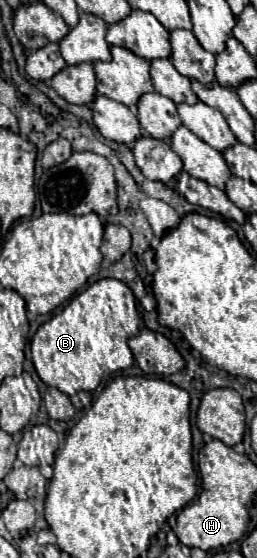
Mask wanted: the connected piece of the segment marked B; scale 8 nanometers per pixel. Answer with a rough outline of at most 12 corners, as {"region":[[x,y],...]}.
{"region":[[100,279],[38,327],[32,363],[66,395],[132,365],[130,287]]}

